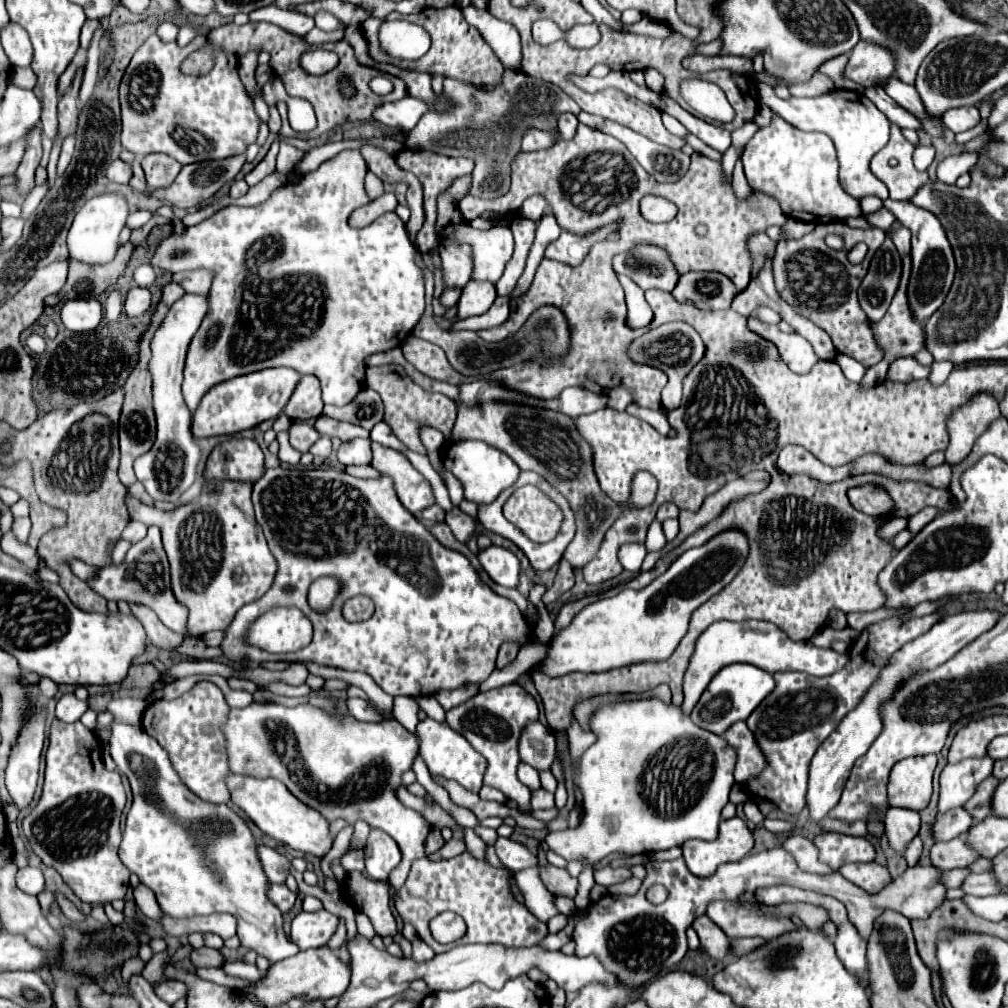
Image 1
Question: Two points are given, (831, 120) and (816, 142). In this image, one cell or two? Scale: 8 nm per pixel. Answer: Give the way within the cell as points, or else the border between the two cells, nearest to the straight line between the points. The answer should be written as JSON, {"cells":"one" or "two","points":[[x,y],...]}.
{"cells":"two","points":[[774,114],[779,115],[787,123],[801,131],[821,132],[831,138],[838,153],[840,184],[851,197],[859,200]]}

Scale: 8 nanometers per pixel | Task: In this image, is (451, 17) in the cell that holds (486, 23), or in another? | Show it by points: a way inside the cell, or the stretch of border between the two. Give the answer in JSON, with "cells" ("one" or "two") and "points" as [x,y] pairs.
{"cells":"two","points":[[462,8],[465,19],[479,30],[483,39],[491,46],[499,61],[504,65],[504,68]]}

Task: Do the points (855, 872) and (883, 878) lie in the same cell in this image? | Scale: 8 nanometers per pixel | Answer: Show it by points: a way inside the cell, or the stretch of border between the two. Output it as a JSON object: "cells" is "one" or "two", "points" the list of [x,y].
{"cells":"one","points":[[869,872]]}

